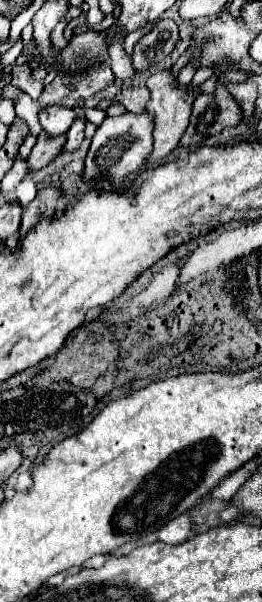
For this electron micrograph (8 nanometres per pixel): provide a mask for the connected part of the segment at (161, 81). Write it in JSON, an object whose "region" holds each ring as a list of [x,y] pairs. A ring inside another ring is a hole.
{"region":[[[160,70],[160,72],[152,74],[146,80],[146,86],[150,90],[150,100],[148,100],[146,108],[154,114],[154,122],[156,122],[156,128],[154,128],[154,150],[152,150],[150,158],[148,158],[150,162],[162,160],[162,156],[168,156],[178,146],[178,142],[180,142],[182,134],[186,132],[188,122],[190,122],[190,112],[192,112],[194,96],[200,90],[198,86],[178,84],[176,76],[178,74],[172,74],[170,70]]]}

